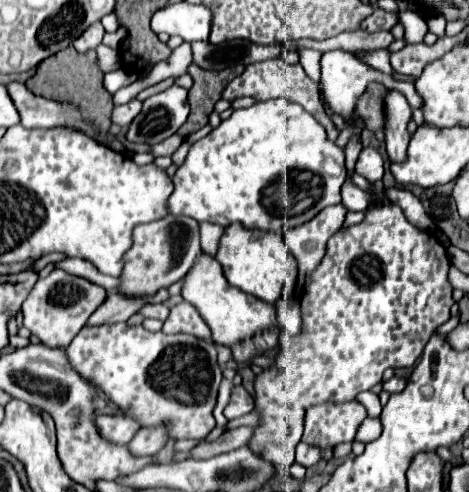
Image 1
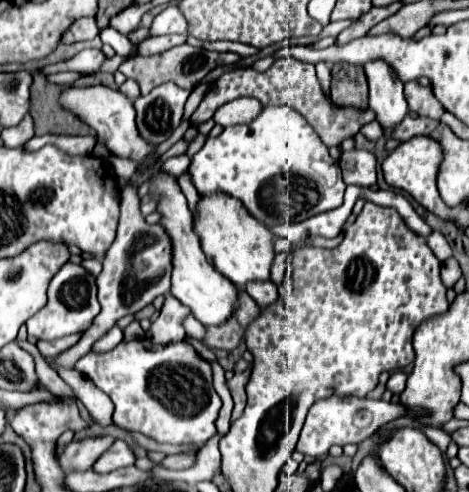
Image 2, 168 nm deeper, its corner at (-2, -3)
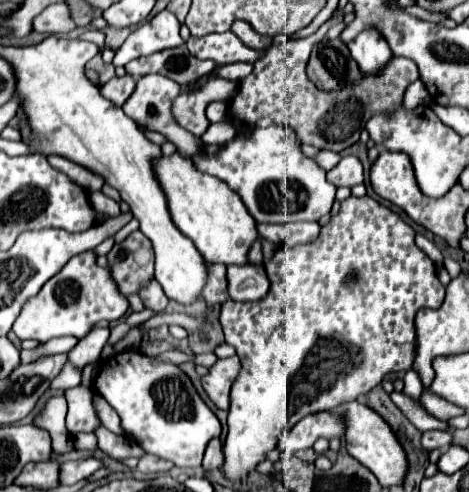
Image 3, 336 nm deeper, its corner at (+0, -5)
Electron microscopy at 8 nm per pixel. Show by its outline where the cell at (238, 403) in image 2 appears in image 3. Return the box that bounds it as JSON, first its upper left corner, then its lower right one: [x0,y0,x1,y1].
[202,357,240,409]

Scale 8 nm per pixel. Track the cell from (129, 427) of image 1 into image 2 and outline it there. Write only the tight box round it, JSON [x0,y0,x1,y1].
[60,435,114,471]

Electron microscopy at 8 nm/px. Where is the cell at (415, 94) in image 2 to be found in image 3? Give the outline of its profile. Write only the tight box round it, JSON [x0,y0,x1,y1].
[230,15,420,153]

